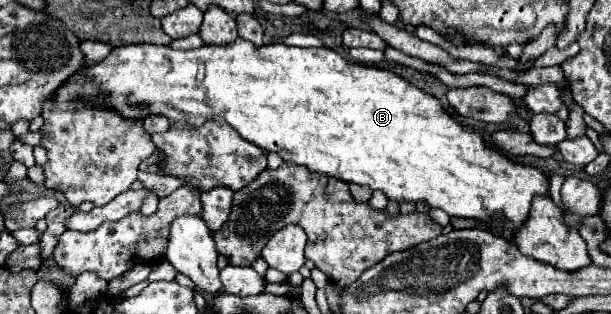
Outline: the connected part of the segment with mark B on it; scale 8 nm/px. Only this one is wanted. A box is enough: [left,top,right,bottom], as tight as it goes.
[57,39,549,231]

